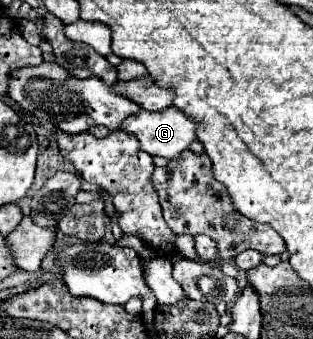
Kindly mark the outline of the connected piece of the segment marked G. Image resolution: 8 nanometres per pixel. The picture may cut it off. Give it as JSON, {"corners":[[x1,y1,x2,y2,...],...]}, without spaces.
{"corners":[[169,106,161,112,149,112,149,110,137,110,135,114,131,114,131,118,125,118,123,120,123,126,121,130,125,134,131,134,139,140,143,152,151,154,151,156,163,156,167,160,175,160,179,158,179,154,183,150,187,150,191,146,191,142,197,138,195,132,197,132,197,124,193,120,189,120,181,110]]}

